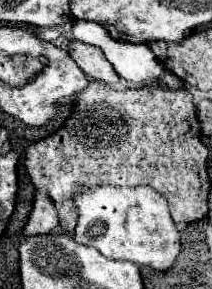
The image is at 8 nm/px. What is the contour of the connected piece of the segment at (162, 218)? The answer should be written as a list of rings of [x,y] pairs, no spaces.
[[[98,185],[78,191],[72,199],[78,209],[78,225],[74,229],[76,243],[92,245],[106,257],[134,261],[158,271],[166,271],[174,265],[180,253],[180,233],[170,217],[166,199],[152,187]]]

